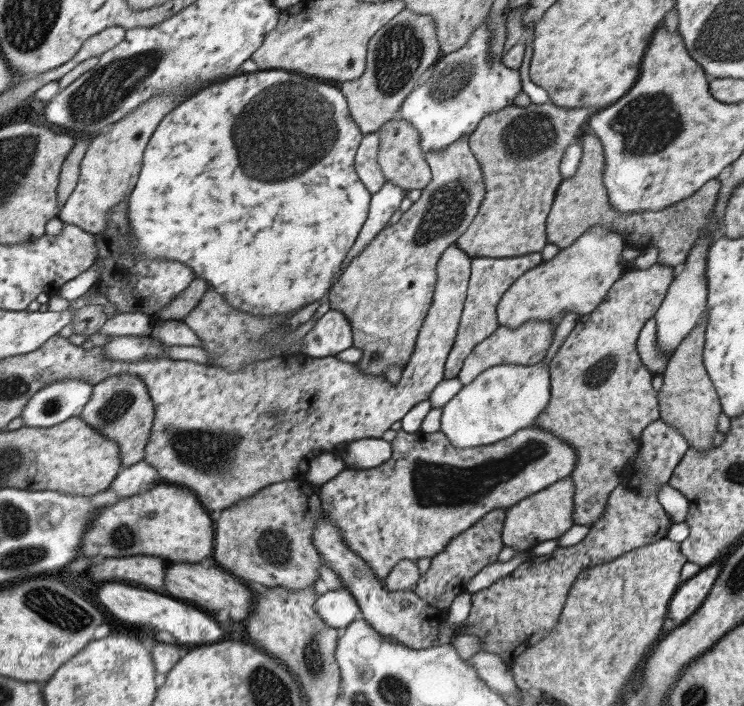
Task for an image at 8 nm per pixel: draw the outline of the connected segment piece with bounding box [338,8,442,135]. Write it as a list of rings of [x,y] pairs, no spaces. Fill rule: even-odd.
[[[402,9],[370,39],[366,68],[360,78],[338,84],[346,97],[349,113],[363,135],[378,130],[397,118],[404,99],[420,85],[423,76],[440,58],[437,26],[430,14]]]

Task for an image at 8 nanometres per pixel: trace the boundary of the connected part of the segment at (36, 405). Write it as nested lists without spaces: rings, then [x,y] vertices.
[[[70,377],[42,388],[24,405],[20,418],[24,426],[48,428],[73,417],[80,417],[95,385]]]

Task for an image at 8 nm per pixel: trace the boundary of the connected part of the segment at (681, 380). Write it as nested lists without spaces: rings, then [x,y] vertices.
[[[703,317],[694,329],[686,335],[682,344],[670,357],[661,377],[663,384],[658,390],[660,419],[686,438],[689,445],[698,452],[708,452],[713,446],[714,434],[718,432],[718,416],[723,412],[718,393],[706,372],[703,361],[706,320]]]

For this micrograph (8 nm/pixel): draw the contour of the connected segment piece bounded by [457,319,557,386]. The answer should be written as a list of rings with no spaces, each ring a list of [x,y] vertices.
[[[526,320],[524,324],[516,329],[499,326],[492,335],[480,344],[474,347],[474,350],[466,357],[464,366],[460,369],[458,380],[462,385],[471,384],[475,378],[487,368],[498,366],[500,364],[526,365],[530,366],[540,362],[546,356],[552,340],[554,340],[554,332],[556,332],[556,323],[554,320]]]

